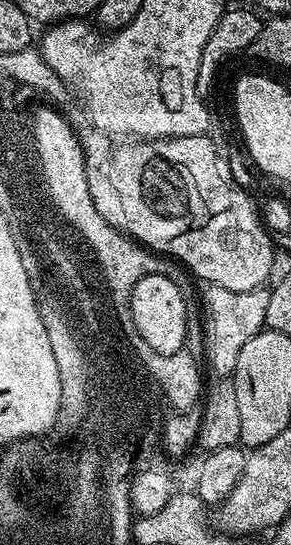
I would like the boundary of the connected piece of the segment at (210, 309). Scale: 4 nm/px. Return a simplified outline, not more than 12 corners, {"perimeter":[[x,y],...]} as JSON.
{"perimeter":[[271,288],[203,292],[203,352],[219,378],[265,328]]}

